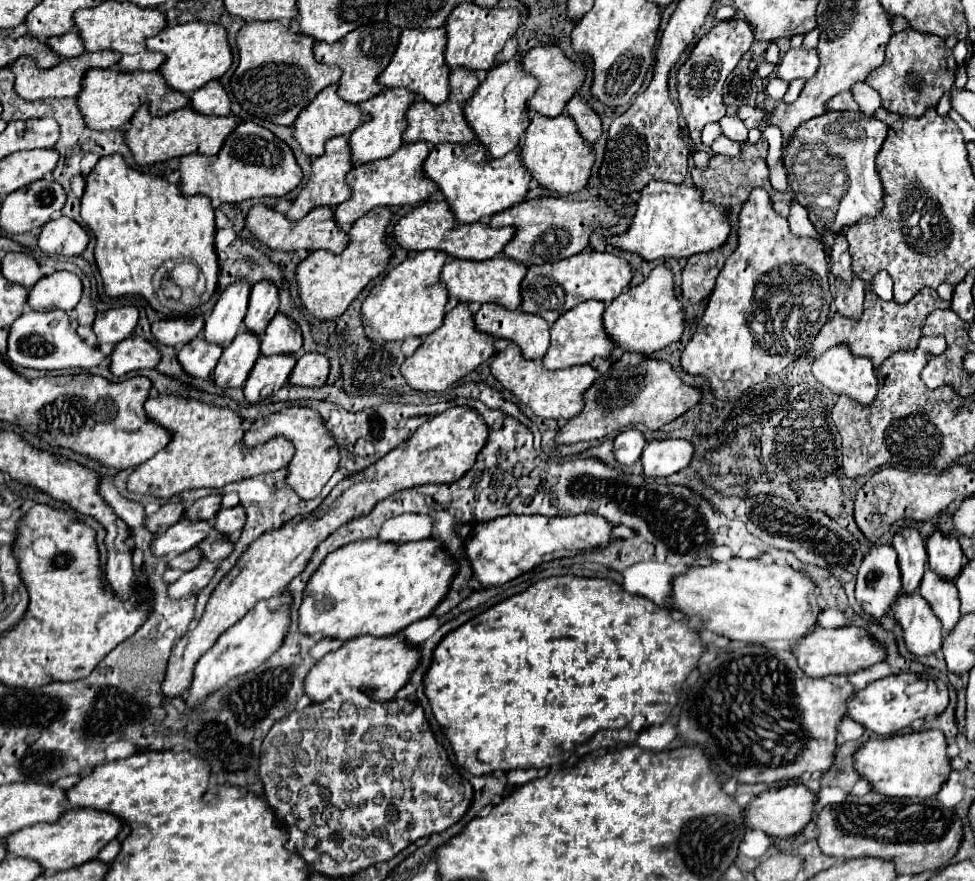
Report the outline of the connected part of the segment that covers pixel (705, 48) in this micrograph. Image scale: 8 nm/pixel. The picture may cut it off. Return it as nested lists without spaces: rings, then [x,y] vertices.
[[[727,19],[719,21],[711,27],[707,35],[699,39],[699,43],[691,49],[687,61],[677,71],[677,99],[681,107],[681,115],[687,123],[689,137],[701,145],[701,131],[707,123],[719,121],[725,117],[723,105],[723,83],[737,67],[741,57],[751,49],[755,37],[753,29],[745,19]]]

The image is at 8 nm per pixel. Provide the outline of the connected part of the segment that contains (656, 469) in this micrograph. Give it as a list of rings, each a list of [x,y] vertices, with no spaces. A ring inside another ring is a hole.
[[[655,439],[645,445],[641,463],[647,477],[667,477],[685,469],[695,453],[687,439]]]

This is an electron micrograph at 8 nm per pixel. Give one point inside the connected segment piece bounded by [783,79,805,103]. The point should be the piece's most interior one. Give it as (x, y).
(795, 87)

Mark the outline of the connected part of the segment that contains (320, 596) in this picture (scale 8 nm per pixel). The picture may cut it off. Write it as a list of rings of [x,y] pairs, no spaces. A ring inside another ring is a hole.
[[[365,539],[349,543],[325,557],[325,563],[315,571],[305,589],[303,605],[299,609],[299,627],[305,635],[333,637],[349,641],[361,635],[385,637],[403,631],[407,625],[429,617],[433,609],[445,599],[455,575],[459,573],[457,561],[445,551],[437,539],[423,539],[411,543],[387,543],[381,539]]]

